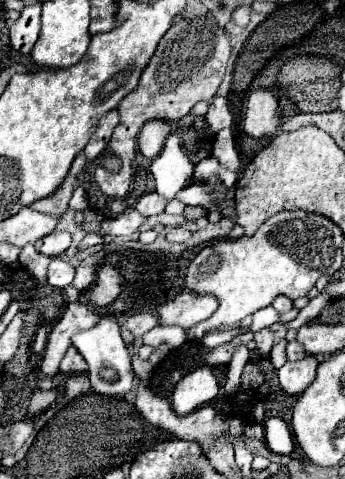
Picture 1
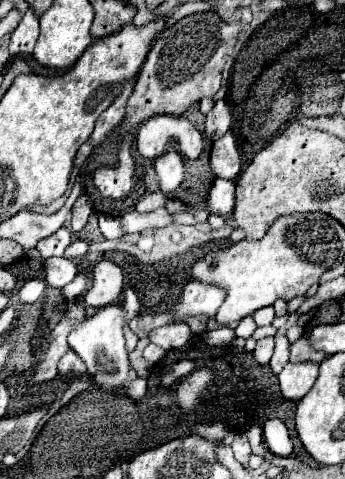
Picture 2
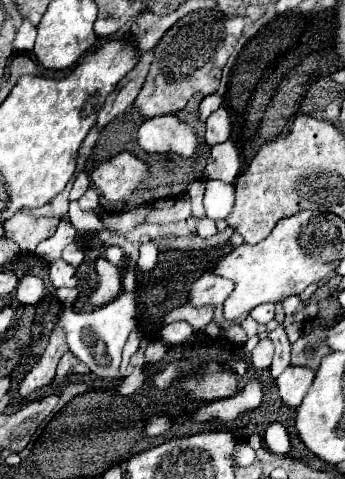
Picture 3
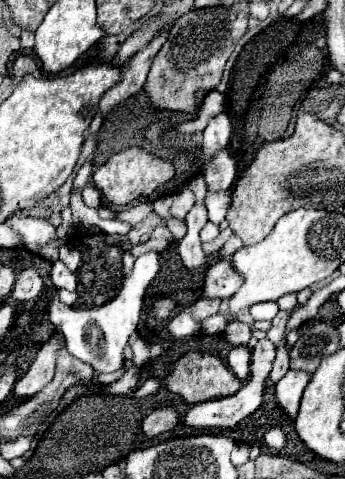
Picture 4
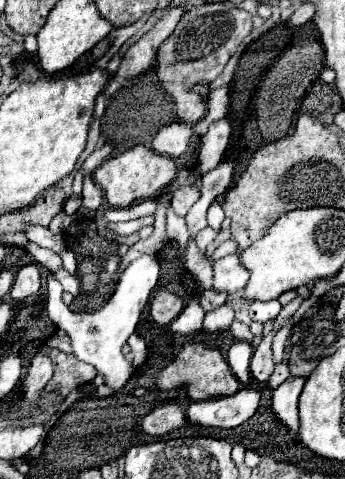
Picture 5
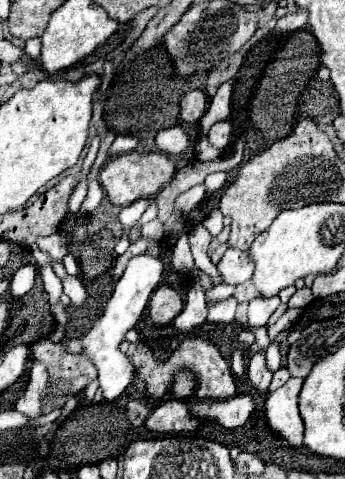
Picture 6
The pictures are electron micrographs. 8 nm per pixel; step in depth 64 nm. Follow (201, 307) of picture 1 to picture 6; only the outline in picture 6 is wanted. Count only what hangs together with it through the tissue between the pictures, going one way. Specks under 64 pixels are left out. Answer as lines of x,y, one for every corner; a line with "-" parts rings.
228,248
224,258
218,264
218,270
224,278
224,284
242,284
246,280
252,278
254,272
254,262
248,256
246,250
238,250
238,248

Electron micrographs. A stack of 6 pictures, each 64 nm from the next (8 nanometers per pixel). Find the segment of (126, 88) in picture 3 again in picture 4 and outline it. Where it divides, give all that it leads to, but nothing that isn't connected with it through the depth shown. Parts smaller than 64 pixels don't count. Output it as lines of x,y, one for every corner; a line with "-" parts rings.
166,22
162,26
162,30
142,50
138,50
134,56
130,56
126,60
126,64
122,66
122,78
110,90
106,90
100,100
102,114
106,114
108,108
114,108
116,104
120,104
120,100
124,100
124,96
132,96
132,92
140,92
140,88
144,88
152,60
156,58
160,46
166,42
170,28
172,28
172,22

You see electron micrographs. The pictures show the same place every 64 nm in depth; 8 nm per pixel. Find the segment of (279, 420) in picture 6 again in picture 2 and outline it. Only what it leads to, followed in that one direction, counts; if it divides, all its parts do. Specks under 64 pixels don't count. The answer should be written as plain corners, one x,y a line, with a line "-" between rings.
286,364
284,370
278,374
280,392
286,400
298,402
302,396
308,394
316,378
318,378
316,364

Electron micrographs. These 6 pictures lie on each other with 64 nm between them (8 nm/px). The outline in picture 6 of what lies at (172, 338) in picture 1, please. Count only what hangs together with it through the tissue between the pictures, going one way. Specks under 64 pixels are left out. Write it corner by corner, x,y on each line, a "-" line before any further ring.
196,280
196,282
192,284
192,288
188,290
184,310
180,312
180,316
176,316
174,326
176,326
178,330
192,330
192,328
200,326
200,324
206,320
206,314
208,314
206,294
204,294
200,282

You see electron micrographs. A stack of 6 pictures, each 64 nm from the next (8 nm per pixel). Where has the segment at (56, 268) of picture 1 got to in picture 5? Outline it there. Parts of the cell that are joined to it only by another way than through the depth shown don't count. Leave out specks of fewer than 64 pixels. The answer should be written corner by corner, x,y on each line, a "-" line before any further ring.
62,268
62,270
58,270
54,276
56,276
56,280
64,286
64,290
66,290
66,292
70,292
72,296
78,296
78,294
80,294
80,282
78,282
78,278
76,278
76,276
68,274
64,268

